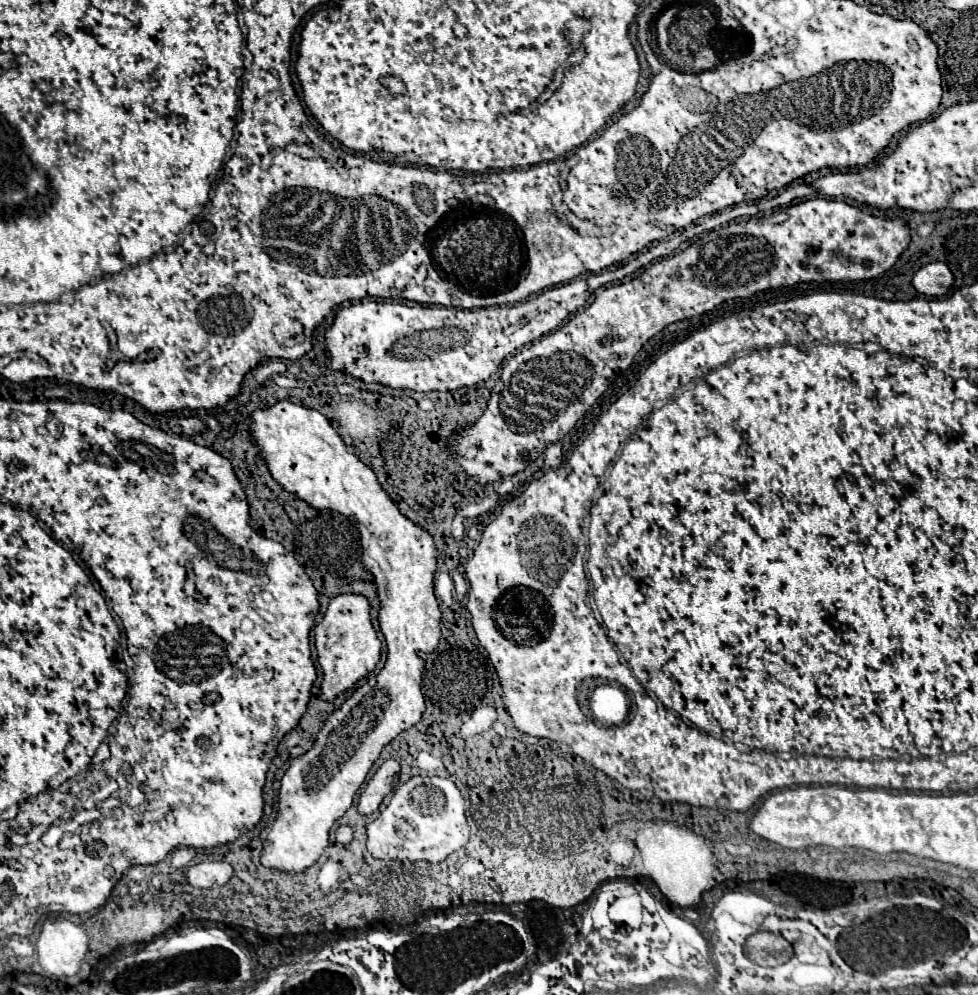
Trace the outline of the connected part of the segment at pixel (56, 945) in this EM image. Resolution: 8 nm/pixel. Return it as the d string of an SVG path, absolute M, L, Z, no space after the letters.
M66 918L46 920L36 942L38 962L52 976L74 976L88 952L86 932Z

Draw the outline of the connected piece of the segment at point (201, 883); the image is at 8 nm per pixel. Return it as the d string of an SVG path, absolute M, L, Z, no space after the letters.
M200 862L188 868L186 880L194 888L212 888L212 886L224 886L232 874L234 870L226 862Z

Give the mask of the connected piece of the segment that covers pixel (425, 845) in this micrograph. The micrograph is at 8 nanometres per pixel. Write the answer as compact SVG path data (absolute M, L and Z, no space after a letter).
M414 776L404 782L380 816L366 826L366 832L366 848L374 858L426 860L432 864L446 860L470 838L464 816L464 798L452 780L440 776Z

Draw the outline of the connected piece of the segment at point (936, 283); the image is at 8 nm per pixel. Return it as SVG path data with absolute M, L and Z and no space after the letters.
M930 262L924 268L920 268L914 278L912 278L914 288L920 294L926 296L944 296L952 284L954 284L954 276L950 272L950 268L942 262Z

